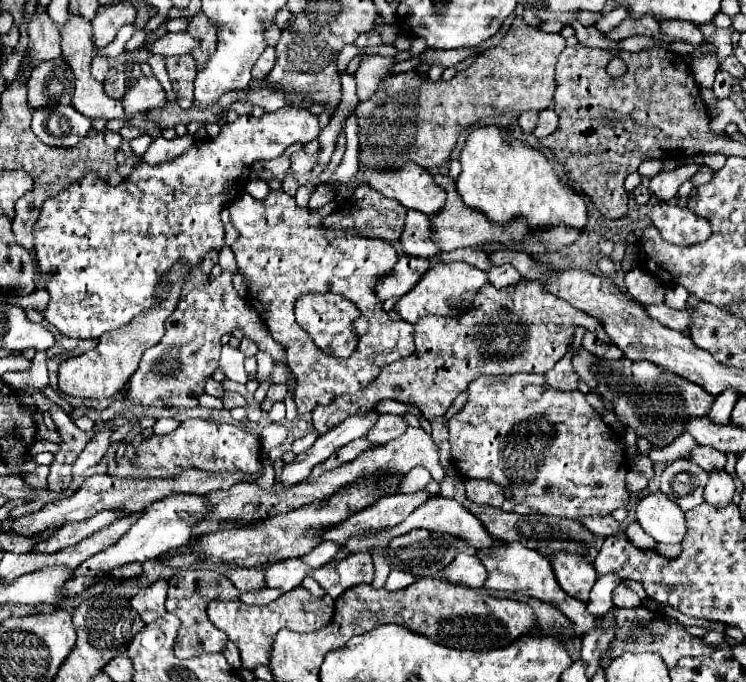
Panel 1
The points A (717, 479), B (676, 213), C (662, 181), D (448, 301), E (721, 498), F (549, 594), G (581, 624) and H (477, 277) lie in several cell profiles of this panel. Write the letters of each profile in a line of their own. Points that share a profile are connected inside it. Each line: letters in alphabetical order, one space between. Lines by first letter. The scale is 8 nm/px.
A E
B
C
D H
F G

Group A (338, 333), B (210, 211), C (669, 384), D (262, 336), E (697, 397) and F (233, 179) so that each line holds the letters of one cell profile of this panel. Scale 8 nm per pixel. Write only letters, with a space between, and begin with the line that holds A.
A
B F
C E
D

